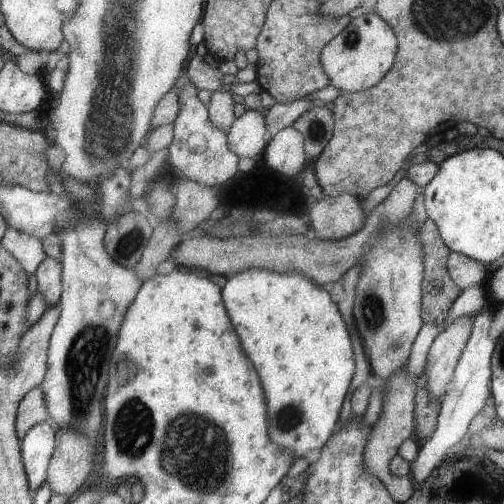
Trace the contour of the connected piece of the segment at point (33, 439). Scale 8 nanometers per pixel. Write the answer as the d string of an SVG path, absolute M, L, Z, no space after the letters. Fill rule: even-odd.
M40 422L32 426L20 443L21 458L25 459L26 474L29 475L30 490L41 488L46 481L46 470L56 447L56 434L52 426Z

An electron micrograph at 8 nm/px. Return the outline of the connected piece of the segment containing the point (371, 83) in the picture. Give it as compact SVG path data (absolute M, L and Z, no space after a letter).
M364 14L354 18L342 34L321 51L322 67L326 66L332 86L339 90L357 92L373 89L378 82L389 74L397 54L396 34L390 24L380 14Z

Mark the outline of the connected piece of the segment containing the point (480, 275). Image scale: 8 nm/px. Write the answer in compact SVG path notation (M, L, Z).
M450 253L448 261L449 275L452 276L453 282L461 288L462 291L470 286L482 285L486 283L489 277L484 272L484 266L468 256L460 253Z

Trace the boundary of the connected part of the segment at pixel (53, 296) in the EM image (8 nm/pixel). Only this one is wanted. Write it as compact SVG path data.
M47 257L35 272L38 293L45 297L46 309L56 306L62 293L62 264L54 258Z

